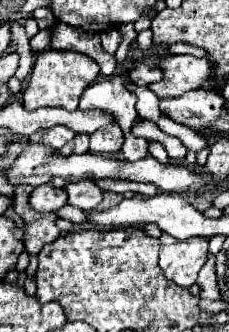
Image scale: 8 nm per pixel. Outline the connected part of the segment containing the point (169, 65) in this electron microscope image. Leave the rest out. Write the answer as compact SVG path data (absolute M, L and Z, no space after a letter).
M165 56L159 60L159 68L165 72L161 82L149 86L159 98L175 98L185 92L201 88L211 78L211 62L195 56Z

